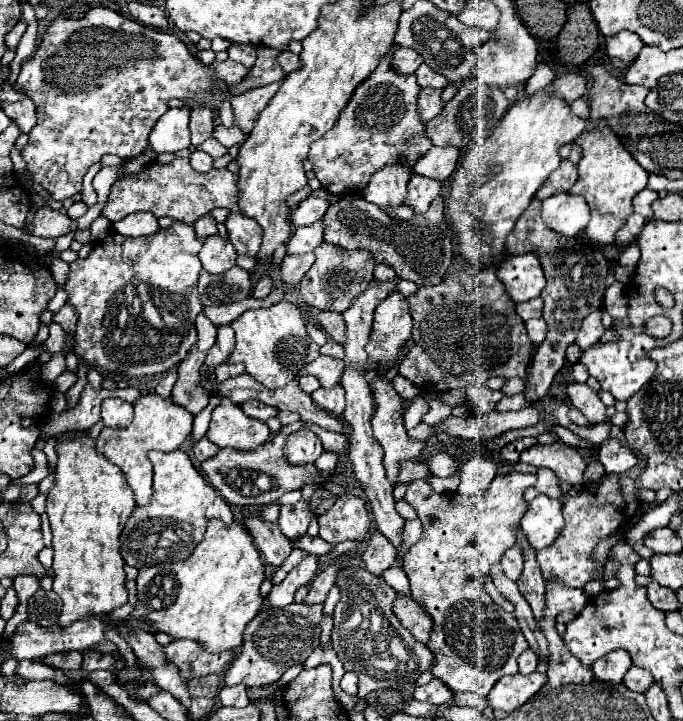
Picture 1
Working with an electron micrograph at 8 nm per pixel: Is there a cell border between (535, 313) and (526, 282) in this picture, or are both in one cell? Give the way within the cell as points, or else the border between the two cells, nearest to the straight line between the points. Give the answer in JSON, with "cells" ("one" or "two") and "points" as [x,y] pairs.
{"cells":"two","points":[[515,304],[525,303],[531,301],[532,299],[537,299],[540,296]]}

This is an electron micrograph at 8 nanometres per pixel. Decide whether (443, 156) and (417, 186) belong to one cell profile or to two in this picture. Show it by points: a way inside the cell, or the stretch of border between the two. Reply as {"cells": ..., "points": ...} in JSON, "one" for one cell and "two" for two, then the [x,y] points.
{"cells":"two","points":[[412,173],[426,175],[426,177],[434,178],[437,179],[439,182],[444,183]]}

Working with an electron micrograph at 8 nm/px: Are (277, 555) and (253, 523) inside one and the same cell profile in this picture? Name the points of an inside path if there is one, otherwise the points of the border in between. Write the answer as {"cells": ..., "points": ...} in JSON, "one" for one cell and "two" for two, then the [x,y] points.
{"cells":"one","points":[[273,557]]}

